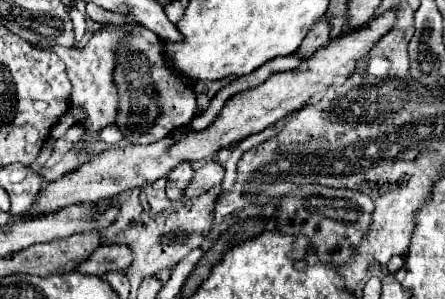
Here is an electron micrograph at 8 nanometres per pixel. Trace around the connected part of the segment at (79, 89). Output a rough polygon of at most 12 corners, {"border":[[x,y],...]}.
{"border":[[102,26],[86,48],[50,46],[66,64],[88,144],[114,122],[114,48],[128,26]]}

